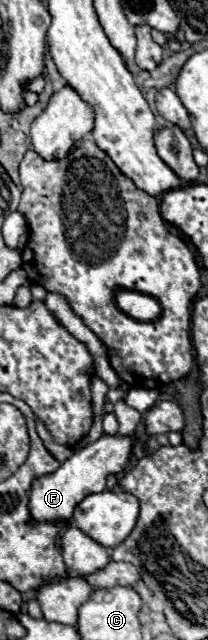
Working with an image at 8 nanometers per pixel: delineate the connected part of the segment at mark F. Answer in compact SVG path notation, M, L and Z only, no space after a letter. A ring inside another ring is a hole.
M104 434L100 440L80 448L74 452L60 468L48 476L40 476L32 482L30 488L30 522L68 522L74 508L94 492L106 490L106 474L118 474L126 468L128 458L132 450L132 438L130 436L108 436Z

